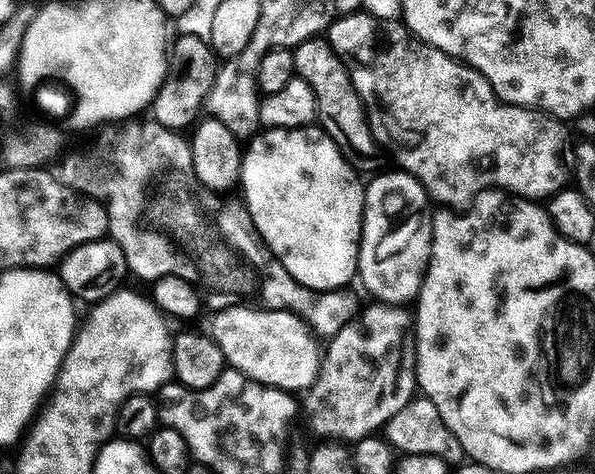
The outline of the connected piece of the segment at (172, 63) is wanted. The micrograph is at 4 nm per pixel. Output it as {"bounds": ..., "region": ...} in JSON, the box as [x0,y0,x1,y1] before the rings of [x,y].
{"bounds":[152,35,219,130],"region":[[[179,35],[177,39],[178,41],[175,44],[173,41],[168,48],[166,76],[154,95],[152,119],[160,122],[160,126],[165,128],[186,130],[199,119],[198,111],[203,111],[206,96],[210,93],[210,87],[214,85],[214,75],[218,72],[219,61],[207,41],[183,35]]]}

